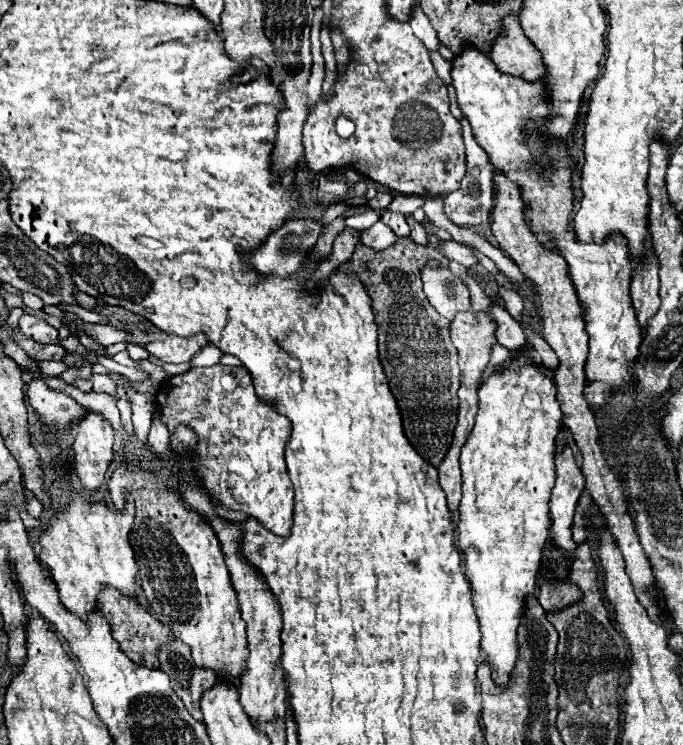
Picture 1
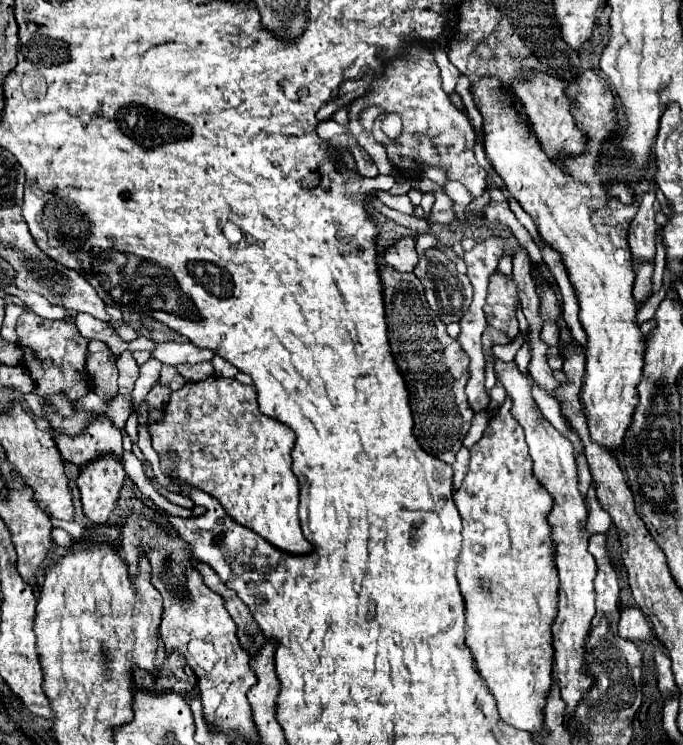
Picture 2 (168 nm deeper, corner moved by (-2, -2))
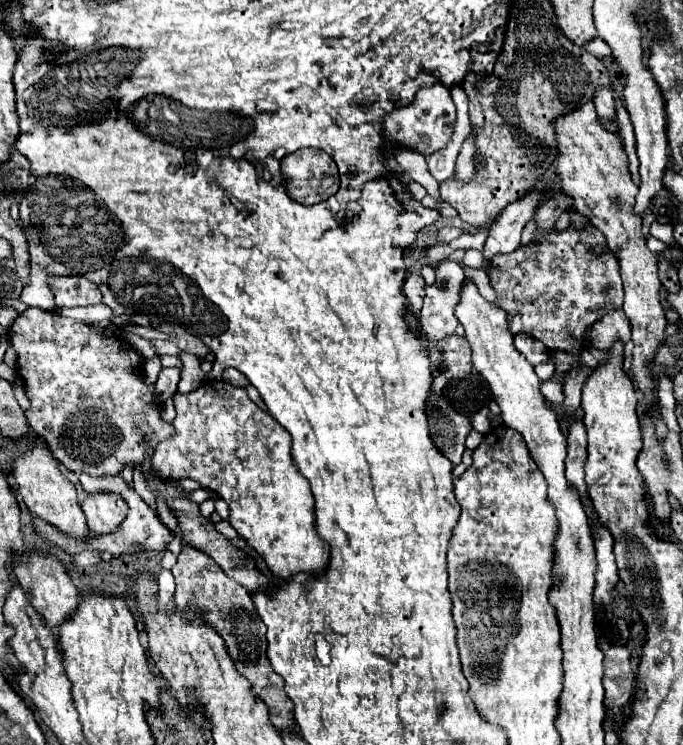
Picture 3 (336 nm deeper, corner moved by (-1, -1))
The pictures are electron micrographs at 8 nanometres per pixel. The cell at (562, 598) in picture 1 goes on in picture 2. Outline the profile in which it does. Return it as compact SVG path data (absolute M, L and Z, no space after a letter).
M490 355L494 363L496 379L504 385L508 397L512 399L512 415L522 425L526 433L526 443L530 447L530 455L534 461L534 475L538 483L552 495L554 507L548 515L548 525L552 529L554 539L554 567L560 577L560 589L558 589L558 617L552 627L554 631L554 649L556 649L556 673L554 679L560 689L560 697L566 703L564 721L566 725L574 721L574 711L578 703L582 703L584 695L594 687L596 679L588 675L586 659L584 659L584 643L590 633L590 621L594 617L594 577L596 577L596 561L588 551L588 531L584 529L586 521L586 507L582 501L582 495L578 491L578 473L576 473L576 459L574 459L574 447L572 443L552 427L550 421L540 413L534 397L532 397L532 383L526 375L522 375L514 361L506 363L494 355Z

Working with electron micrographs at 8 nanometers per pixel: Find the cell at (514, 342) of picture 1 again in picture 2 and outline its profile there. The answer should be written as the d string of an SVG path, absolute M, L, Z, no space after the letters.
M494 271L494 275L490 275L488 299L484 307L488 325L514 339L520 331L516 319L518 305L520 305L520 297L518 297L516 281L504 275L502 271Z

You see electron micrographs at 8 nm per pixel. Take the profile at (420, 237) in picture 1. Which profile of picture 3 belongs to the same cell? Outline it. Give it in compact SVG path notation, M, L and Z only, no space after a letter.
M441 260L435 266L435 284L425 286L421 308L421 322L429 340L441 340L443 336L453 334L459 326L455 306L459 302L463 284L465 274L457 262Z

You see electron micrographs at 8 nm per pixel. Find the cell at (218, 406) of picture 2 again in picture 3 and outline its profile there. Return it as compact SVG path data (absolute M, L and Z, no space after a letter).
M209 380L189 394L177 392L173 402L177 408L177 416L173 420L175 432L173 436L157 442L153 470L163 478L193 478L201 486L213 488L229 506L231 526L247 546L261 556L275 576L289 578L297 572L321 574L329 560L329 544L313 530L313 496L309 482L297 474L297 468L291 462L291 434L273 416L251 402L245 388L237 388L225 380Z

